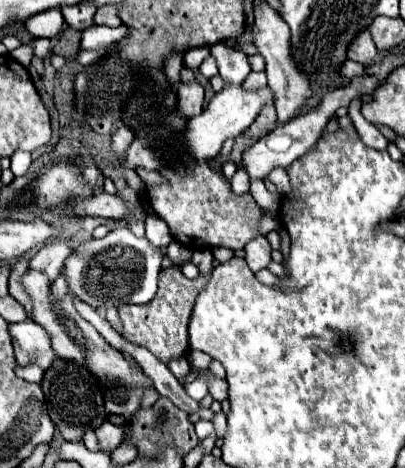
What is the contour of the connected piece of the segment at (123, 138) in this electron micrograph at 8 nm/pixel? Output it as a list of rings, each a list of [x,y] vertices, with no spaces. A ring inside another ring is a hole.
[[[127,126],[117,128],[117,132],[113,134],[113,152],[117,156],[122,157],[121,154],[127,150],[127,146],[133,142],[133,132],[129,132]]]

